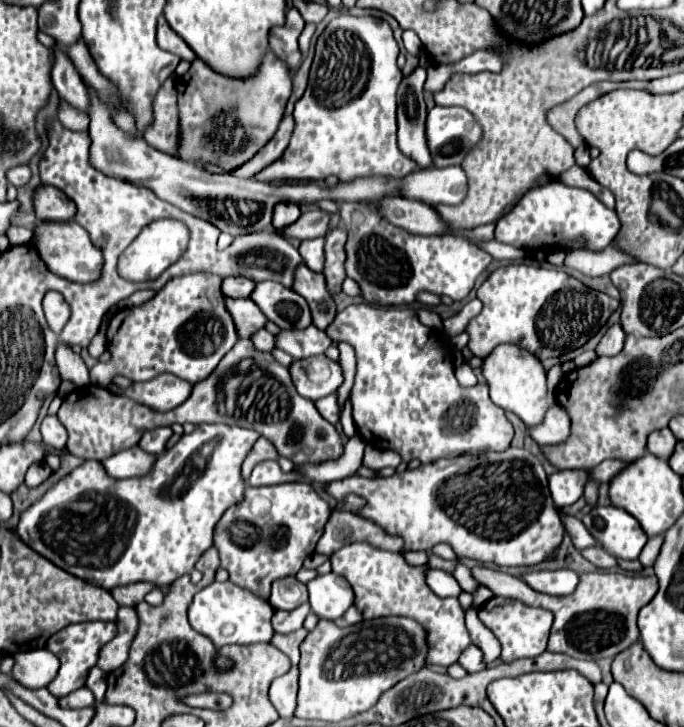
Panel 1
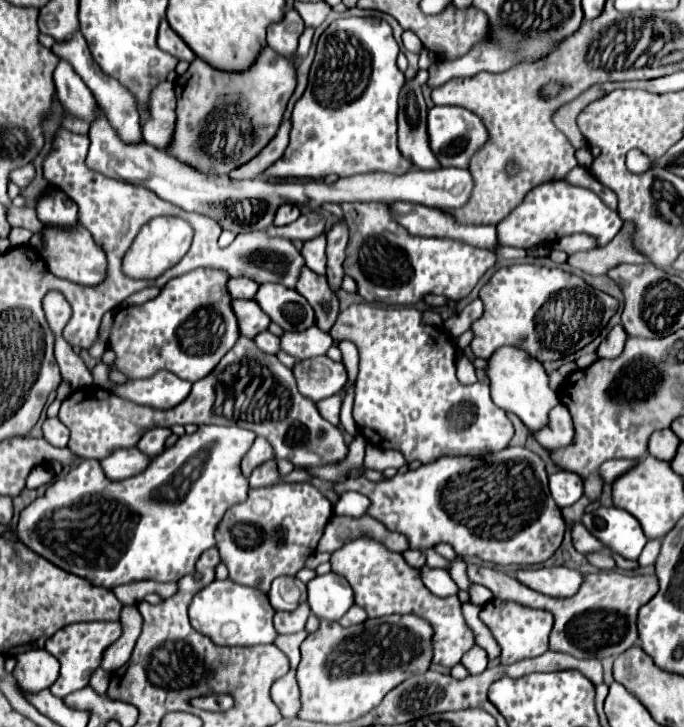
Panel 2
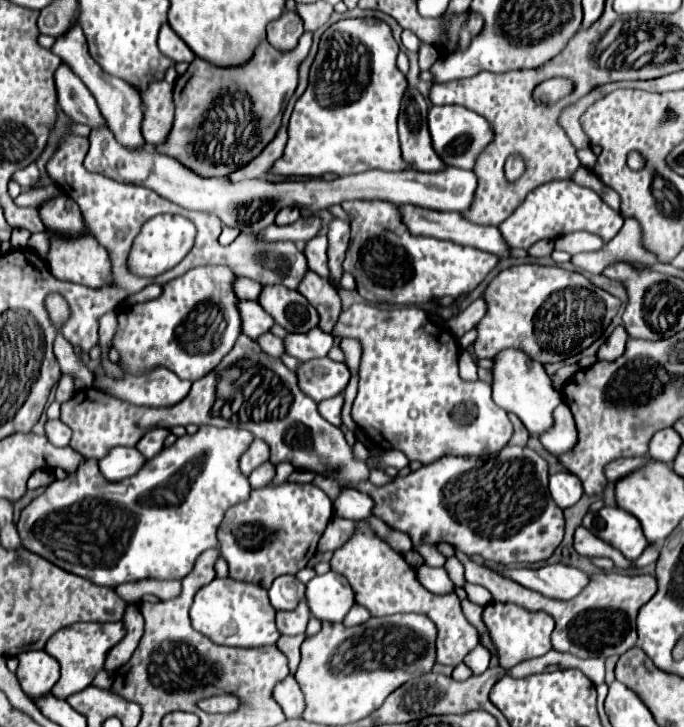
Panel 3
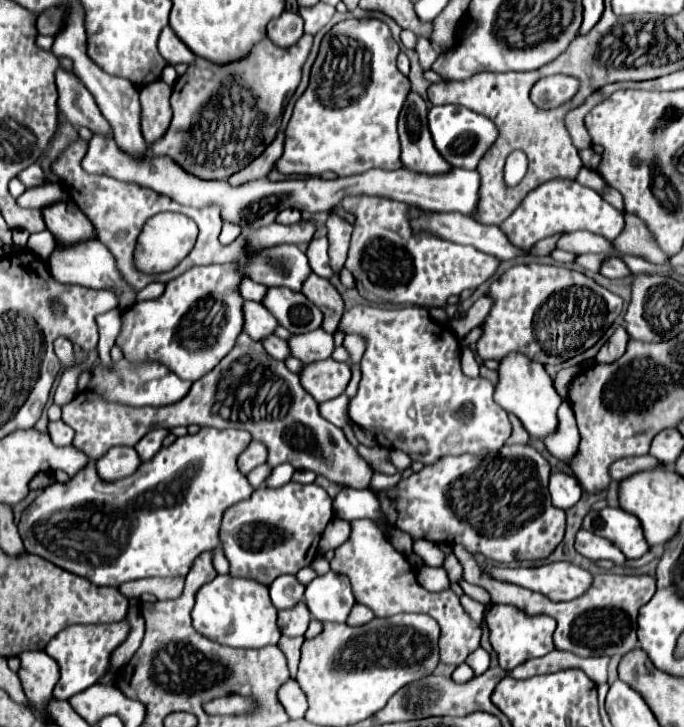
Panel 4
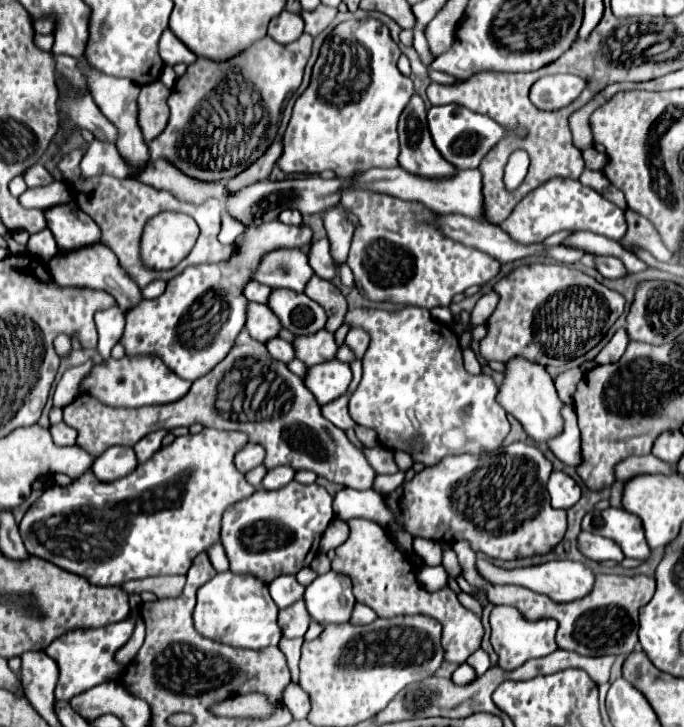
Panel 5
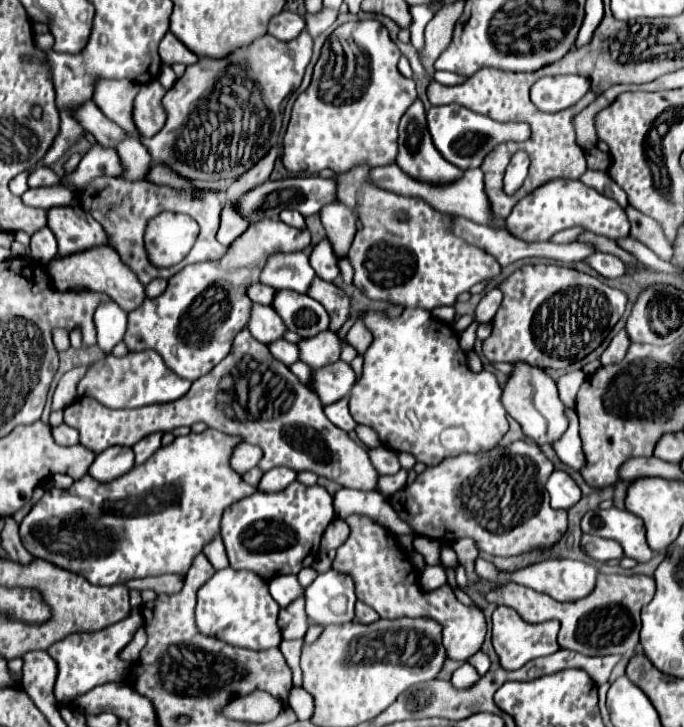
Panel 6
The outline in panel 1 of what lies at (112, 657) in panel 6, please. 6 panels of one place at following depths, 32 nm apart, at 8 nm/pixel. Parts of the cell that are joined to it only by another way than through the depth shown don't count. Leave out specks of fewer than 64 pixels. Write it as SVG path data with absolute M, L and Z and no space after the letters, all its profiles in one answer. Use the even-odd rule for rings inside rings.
M84 622L84 624L70 624L68 628L56 632L56 636L52 636L46 644L46 648L58 656L60 660L60 670L58 676L48 684L48 690L56 696L62 698L68 692L74 692L82 686L86 686L86 678L90 668L96 666L96 660L100 656L100 648L104 644L108 644L118 632L116 622Z

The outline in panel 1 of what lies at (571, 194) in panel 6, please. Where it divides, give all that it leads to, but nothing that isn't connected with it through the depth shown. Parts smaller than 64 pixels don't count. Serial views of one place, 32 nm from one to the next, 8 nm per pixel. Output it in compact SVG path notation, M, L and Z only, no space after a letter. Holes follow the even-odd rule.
M552 180L544 186L536 186L512 208L510 214L498 220L496 240L526 250L540 250L544 246L556 248L564 240L582 236L588 240L590 250L604 250L618 234L620 220L614 210L606 208L592 192L584 188L566 186L560 180Z

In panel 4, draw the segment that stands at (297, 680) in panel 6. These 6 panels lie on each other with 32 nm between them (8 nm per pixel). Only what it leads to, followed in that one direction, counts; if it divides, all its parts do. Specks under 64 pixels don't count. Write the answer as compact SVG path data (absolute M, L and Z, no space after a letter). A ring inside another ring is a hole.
M282 636L278 646L282 648L284 656L288 658L288 668L290 668L290 676L296 680L296 672L298 672L298 662L300 662L300 646L302 646L304 638L298 636L298 638L288 638L288 636Z

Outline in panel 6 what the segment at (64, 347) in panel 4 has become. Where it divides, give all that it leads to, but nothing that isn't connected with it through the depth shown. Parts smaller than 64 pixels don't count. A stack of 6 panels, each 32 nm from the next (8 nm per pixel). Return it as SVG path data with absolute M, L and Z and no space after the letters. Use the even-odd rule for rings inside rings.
M54 328L54 346L56 350L66 350L70 346L70 340L68 340L68 330L66 328Z

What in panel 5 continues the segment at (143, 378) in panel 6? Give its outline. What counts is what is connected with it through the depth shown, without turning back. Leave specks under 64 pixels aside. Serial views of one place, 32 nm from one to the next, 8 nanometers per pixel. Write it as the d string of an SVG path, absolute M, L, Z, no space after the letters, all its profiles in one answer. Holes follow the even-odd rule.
M144 354L144 356L124 356L122 360L108 358L106 362L92 366L92 370L84 376L80 384L80 394L90 394L100 402L104 402L106 406L114 408L120 406L138 408L146 404L176 402L190 390L190 386L192 384L188 380L182 380L180 376L172 374L170 368L166 368L166 364L158 356Z

